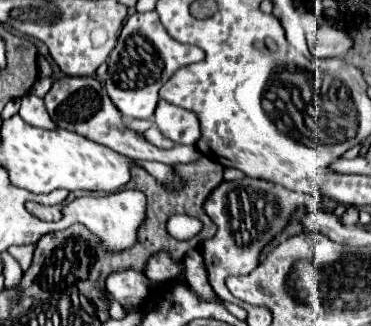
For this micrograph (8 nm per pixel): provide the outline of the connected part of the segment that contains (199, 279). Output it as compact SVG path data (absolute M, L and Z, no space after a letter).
M190 251L184 257L184 265L186 265L186 281L190 283L192 291L198 295L198 299L202 301L221 301L216 297L212 285L208 283L208 271L204 267L202 257L198 255L198 251Z

